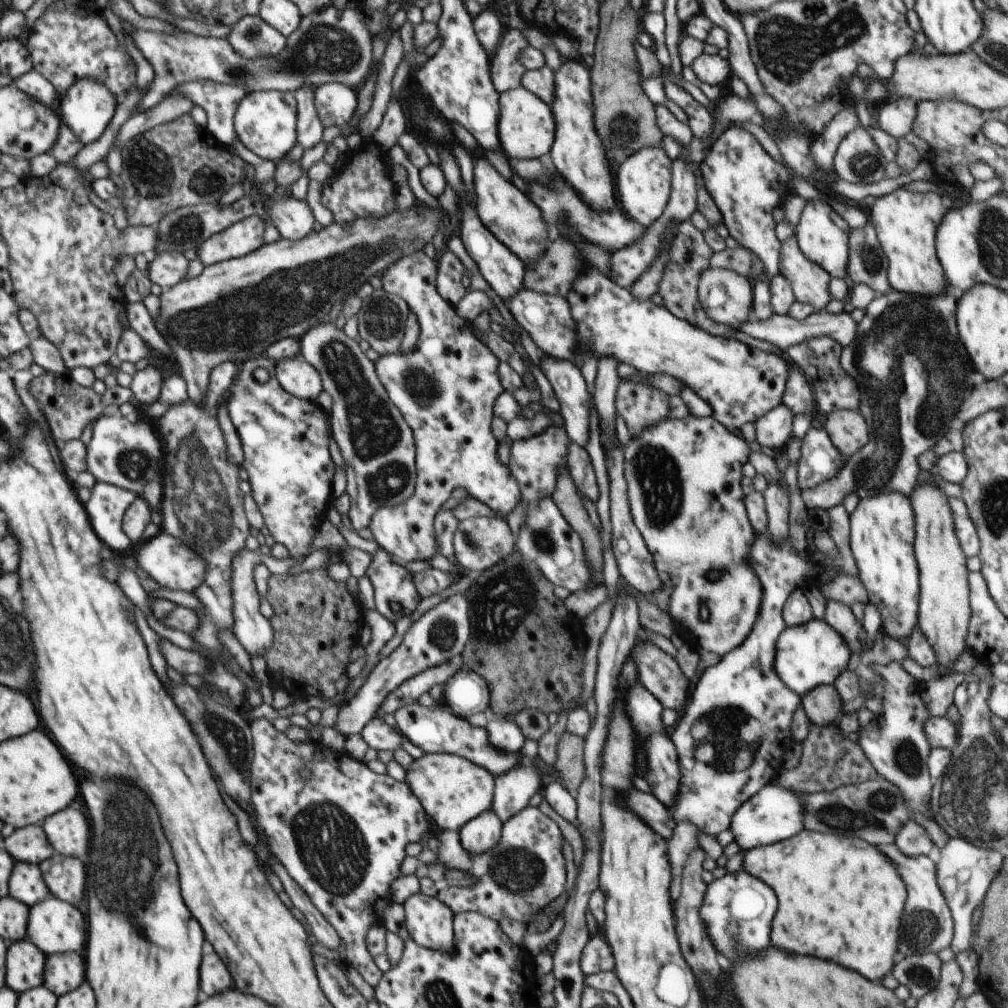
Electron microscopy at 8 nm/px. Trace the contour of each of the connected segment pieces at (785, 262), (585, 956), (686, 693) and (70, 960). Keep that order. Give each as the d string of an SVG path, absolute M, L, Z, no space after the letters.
M794 236L781 242L779 259L779 273L790 281L797 300L812 306L814 313L826 310L826 305L832 299L829 291L831 276L819 264L806 258Z
M594 934L584 946L581 956L581 969L587 977L599 972L614 971L614 955L604 937Z
M636 642L630 657L637 664L639 682L662 702L664 708L680 712L690 697L689 678L674 658L650 642Z
M76 952L58 953L48 957L44 985L60 998L78 988L84 980L84 960Z

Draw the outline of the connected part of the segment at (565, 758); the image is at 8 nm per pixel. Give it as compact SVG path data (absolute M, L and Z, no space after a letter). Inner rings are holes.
M564 732L557 748L557 760L553 765L557 769L563 785L574 794L585 779L584 746L585 740Z

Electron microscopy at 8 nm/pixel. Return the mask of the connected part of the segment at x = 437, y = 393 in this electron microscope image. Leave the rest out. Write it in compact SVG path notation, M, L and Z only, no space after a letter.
M424 251L412 253L390 265L381 274L383 289L391 295L403 298L411 311L415 312L420 325L418 342L409 353L388 353L374 362L379 381L384 385L388 398L402 413L412 429L415 440L415 467L417 484L415 494L397 507L379 508L372 517L369 528L375 540L384 550L397 558L399 565L412 560L429 561L440 554L439 544L433 527L436 513L450 498L458 486L466 488L469 496L492 507L502 518L508 516L519 503L521 494L517 480L498 456L499 441L491 431L495 400L505 391L499 374L499 360L476 336L471 321L460 318L457 309L444 300L437 285L437 263Z

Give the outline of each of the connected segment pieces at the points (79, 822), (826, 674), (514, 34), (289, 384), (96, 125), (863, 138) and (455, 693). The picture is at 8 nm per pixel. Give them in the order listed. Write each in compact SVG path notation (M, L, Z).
M70 805L64 811L49 816L42 825L56 854L78 856L80 860L88 858L90 826L80 808Z
M824 619L786 627L776 643L775 671L791 691L801 698L820 685L833 685L837 676L847 670L851 650L845 638Z
M507 27L491 63L491 79L495 89L504 91L521 86L522 75L528 70L520 61L520 53L530 46L520 30Z
M301 355L277 362L275 371L282 388L295 397L315 401L323 390L317 368L306 362Z
M82 79L74 84L66 95L57 101L62 122L68 125L84 144L90 144L102 136L108 122L116 112L116 97L100 79Z
M862 123L854 127L838 145L833 158L833 170L849 183L877 183L886 178L887 163Z
M462 668L444 686L443 704L455 715L467 719L472 714L488 713L491 694L487 682L476 672Z

